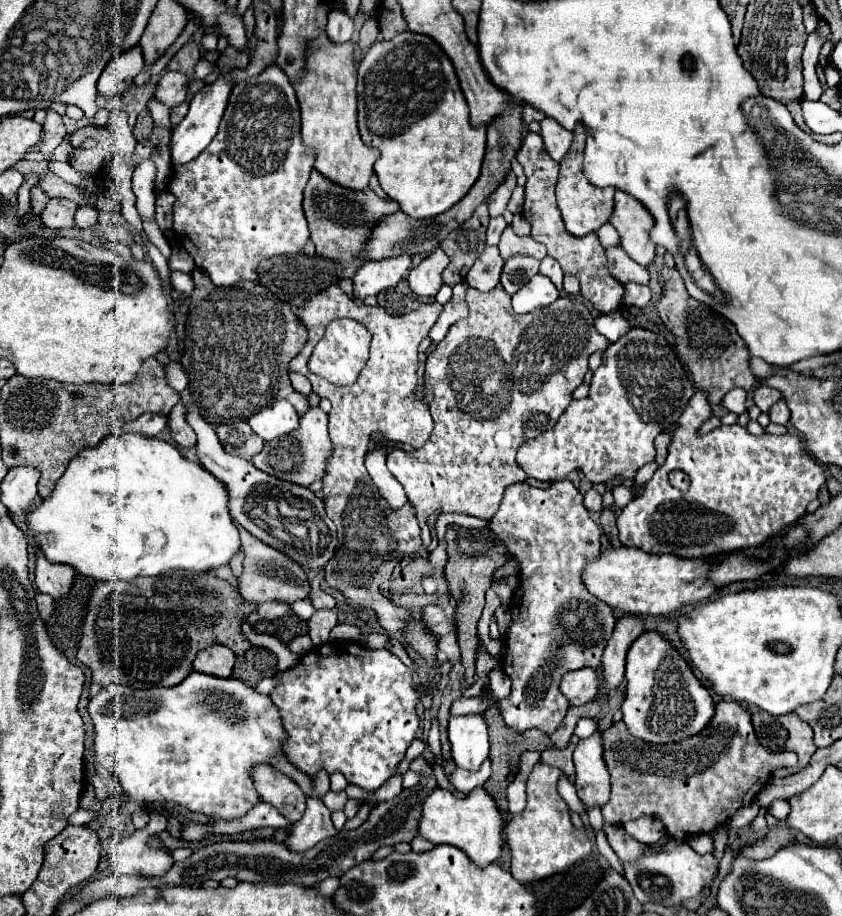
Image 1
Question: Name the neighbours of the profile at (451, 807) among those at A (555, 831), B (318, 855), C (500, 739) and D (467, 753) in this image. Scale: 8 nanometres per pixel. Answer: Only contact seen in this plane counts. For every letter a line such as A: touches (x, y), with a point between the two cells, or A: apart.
A: touches (503, 832)
B: touches (421, 810)
C: touches (496, 802)
D: apart

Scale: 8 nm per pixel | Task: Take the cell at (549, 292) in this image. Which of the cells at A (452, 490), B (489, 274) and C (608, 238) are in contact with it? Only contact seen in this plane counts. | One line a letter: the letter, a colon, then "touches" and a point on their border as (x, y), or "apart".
A: touches (531, 310)
B: apart
C: apart

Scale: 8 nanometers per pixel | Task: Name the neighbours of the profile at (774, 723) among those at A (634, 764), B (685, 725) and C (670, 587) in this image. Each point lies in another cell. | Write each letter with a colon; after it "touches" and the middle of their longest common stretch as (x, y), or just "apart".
A: touches (761, 744)
B: apart
C: apart

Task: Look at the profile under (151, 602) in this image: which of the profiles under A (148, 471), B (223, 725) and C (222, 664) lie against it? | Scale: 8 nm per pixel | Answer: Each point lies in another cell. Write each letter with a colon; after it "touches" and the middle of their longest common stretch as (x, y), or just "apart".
A: touches (155, 575)
B: touches (147, 688)
C: touches (211, 646)

